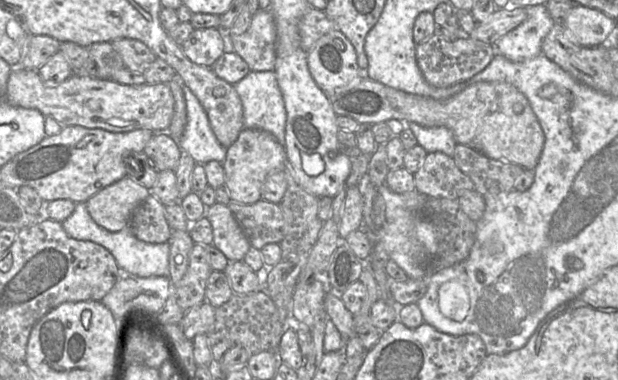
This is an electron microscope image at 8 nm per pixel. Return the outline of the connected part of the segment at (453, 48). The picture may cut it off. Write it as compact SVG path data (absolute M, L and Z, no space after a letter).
M435 34L416 45L417 65L425 80L437 88L449 87L472 78L483 71L496 54L494 44L486 44L470 37L448 41Z

